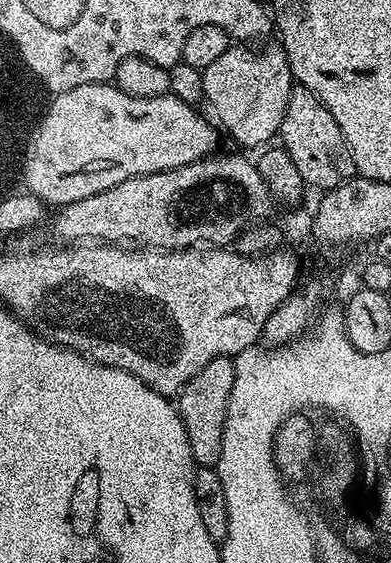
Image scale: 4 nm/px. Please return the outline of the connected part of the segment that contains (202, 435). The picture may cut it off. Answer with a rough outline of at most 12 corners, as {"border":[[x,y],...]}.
{"border":[[233,358],[208,361],[176,396],[195,464],[222,456]]}

